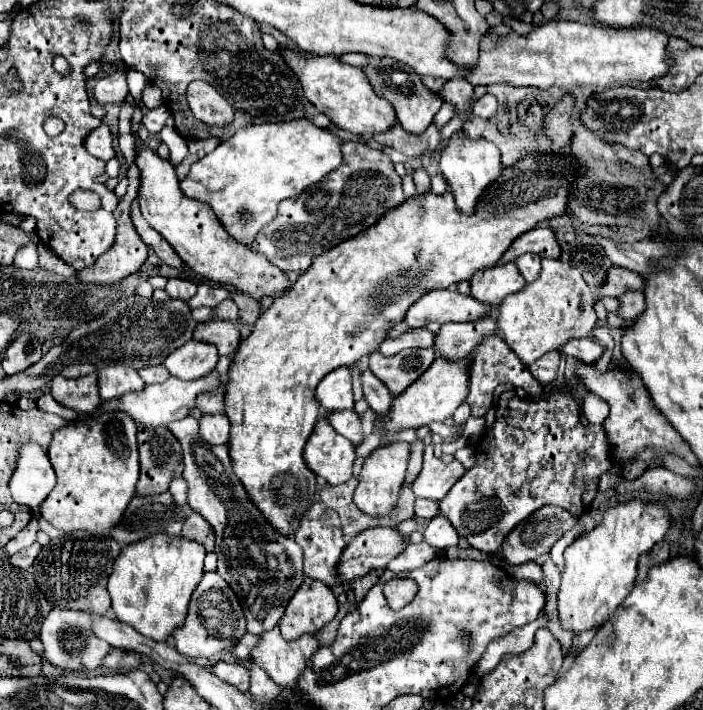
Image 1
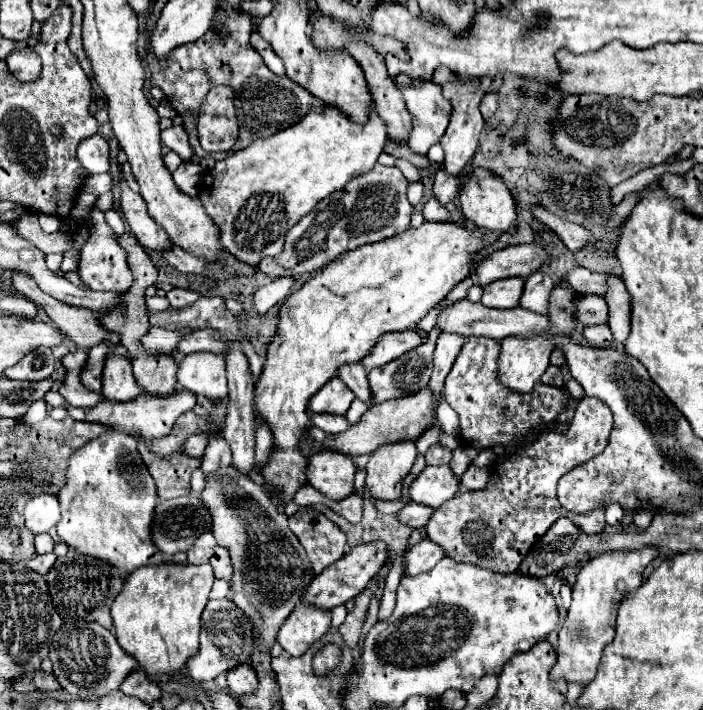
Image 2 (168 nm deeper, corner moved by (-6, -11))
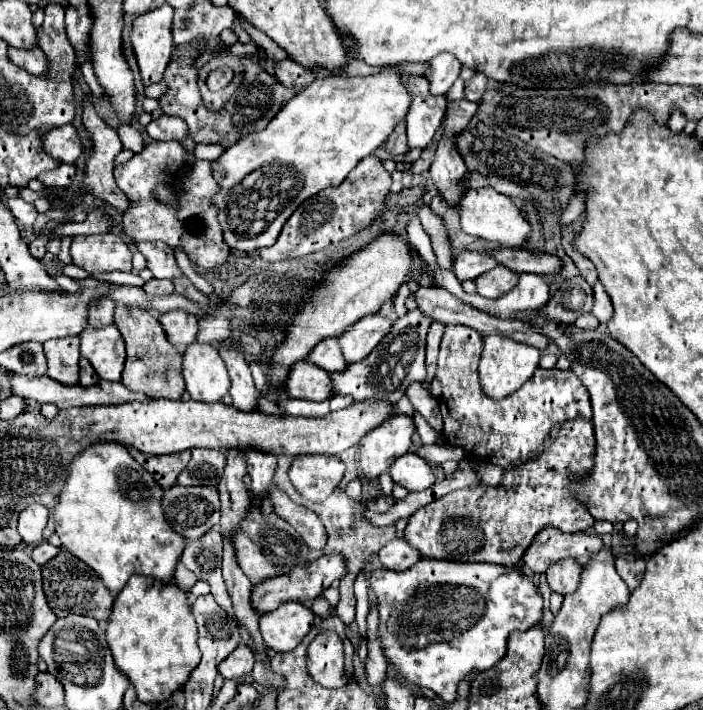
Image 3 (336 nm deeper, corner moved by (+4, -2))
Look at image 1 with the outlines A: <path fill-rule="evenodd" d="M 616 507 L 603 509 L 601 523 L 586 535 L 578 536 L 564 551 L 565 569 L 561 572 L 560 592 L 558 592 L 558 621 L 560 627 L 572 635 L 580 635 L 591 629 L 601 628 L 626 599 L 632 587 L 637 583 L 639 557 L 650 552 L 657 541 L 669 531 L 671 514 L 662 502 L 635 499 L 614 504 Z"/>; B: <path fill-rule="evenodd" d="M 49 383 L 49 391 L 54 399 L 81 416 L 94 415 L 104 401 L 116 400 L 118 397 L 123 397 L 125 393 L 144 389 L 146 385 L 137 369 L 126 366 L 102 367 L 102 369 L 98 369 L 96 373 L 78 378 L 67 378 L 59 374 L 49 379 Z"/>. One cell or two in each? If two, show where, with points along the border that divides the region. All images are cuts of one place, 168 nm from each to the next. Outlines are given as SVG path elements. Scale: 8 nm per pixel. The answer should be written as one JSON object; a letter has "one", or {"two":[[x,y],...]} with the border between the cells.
{"A":"one","B":{"two":[[96,373],[98,393],[102,402]]}}

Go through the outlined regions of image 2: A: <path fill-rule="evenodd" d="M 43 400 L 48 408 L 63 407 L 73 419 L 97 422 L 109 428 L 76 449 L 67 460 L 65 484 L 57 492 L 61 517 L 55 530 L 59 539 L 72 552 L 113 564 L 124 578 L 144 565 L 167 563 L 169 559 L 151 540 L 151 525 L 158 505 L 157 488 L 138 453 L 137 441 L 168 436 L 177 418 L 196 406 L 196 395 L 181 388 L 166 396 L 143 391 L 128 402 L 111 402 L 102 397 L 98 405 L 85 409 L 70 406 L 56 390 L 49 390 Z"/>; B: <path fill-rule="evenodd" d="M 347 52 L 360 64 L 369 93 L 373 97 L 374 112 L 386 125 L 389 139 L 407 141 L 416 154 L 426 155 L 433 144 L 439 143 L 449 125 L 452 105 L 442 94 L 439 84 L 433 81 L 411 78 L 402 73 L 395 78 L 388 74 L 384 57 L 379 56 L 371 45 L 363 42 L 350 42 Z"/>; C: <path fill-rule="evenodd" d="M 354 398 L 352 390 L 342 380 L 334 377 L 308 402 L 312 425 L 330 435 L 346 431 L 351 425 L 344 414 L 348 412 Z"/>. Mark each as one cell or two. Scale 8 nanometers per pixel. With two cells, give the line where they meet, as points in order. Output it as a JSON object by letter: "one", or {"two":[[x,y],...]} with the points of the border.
{"A":{"two":[[109,429],[124,431],[138,439]]},"B":{"two":[[393,78],[410,114],[411,128],[407,140]]},"C":{"two":[[311,414],[332,413],[343,415]]}}

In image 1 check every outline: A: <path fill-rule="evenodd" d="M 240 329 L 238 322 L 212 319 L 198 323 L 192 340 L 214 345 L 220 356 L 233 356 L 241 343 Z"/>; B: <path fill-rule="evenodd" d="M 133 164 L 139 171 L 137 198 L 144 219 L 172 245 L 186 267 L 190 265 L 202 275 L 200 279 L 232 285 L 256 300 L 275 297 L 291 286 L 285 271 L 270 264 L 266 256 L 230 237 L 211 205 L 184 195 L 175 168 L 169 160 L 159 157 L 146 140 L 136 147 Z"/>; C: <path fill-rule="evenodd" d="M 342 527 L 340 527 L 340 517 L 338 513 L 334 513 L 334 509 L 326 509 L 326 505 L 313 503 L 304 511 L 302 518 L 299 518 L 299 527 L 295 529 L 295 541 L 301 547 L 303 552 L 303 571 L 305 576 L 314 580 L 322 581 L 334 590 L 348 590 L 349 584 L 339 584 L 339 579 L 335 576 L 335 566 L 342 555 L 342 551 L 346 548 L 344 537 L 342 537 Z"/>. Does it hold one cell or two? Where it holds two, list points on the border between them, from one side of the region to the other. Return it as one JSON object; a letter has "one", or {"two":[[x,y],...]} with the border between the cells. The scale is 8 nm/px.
{"A":"one","B":"one","C":"one"}

